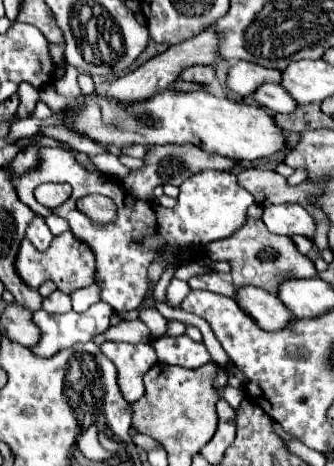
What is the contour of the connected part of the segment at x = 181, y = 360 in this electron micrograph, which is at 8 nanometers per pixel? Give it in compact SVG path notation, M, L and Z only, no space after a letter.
M188 335L162 337L162 339L156 339L152 345L158 353L158 361L166 365L196 369L210 361L210 353L206 351L206 347L202 343L194 343Z

